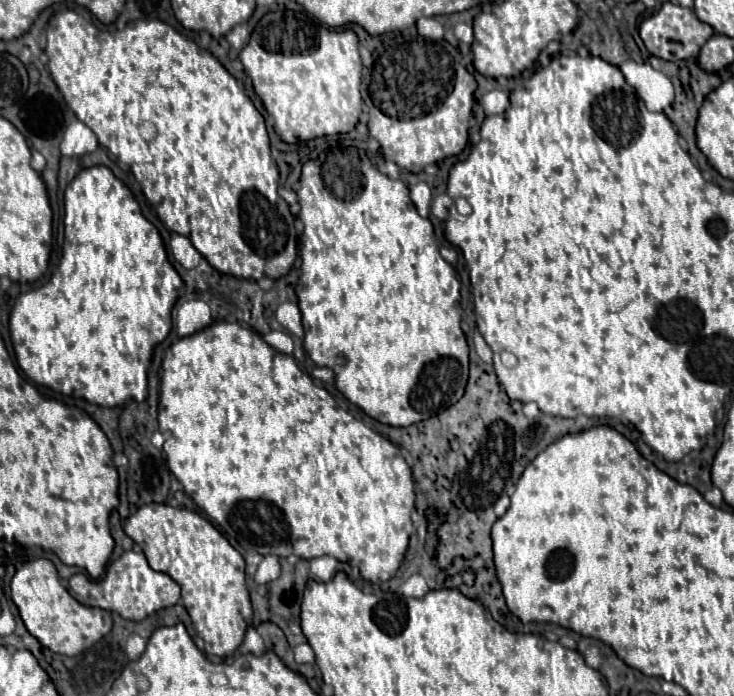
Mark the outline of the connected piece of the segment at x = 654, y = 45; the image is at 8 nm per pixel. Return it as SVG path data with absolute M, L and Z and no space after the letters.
M665 3L655 15L651 15L649 19L645 19L639 27L639 35L645 43L645 47L649 49L649 53L653 53L655 57L661 57L665 61L681 61L681 59L689 59L689 57L697 57L701 45L713 35L713 27L699 21L693 13L693 9L683 9L679 5L673 3Z

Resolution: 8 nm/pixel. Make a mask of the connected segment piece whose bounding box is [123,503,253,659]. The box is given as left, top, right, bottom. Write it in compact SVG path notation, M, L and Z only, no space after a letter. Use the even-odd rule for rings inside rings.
M143 505L123 521L125 533L141 547L153 571L167 573L181 587L181 601L205 641L205 653L233 657L245 631L253 625L253 609L245 587L245 561L229 541L201 515L169 505Z

